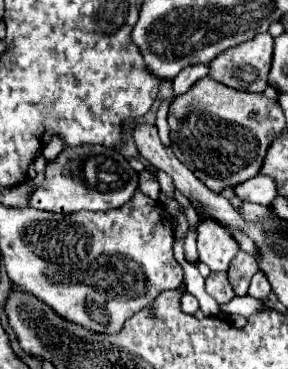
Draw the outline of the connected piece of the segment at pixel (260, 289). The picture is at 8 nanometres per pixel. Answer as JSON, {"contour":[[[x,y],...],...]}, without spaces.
{"contour":[[[258,270],[258,272],[252,276],[248,294],[250,294],[252,298],[258,298],[258,300],[264,300],[264,298],[270,294],[270,282],[268,282],[268,278],[264,276],[264,272]]]}

